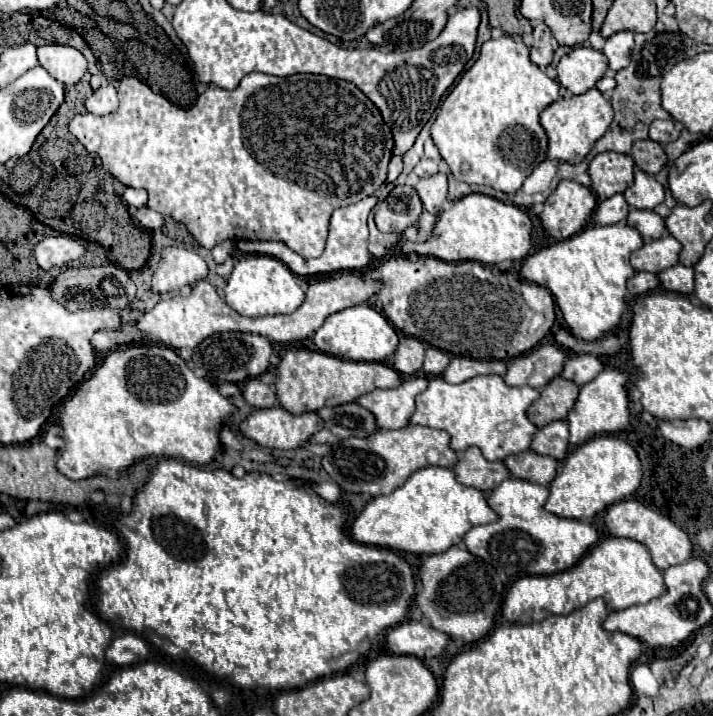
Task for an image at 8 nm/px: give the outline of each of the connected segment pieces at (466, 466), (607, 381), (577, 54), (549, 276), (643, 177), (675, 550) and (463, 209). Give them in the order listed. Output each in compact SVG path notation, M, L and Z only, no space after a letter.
M471 447L463 453L459 463L453 467L457 473L457 479L467 487L477 487L481 491L493 491L497 485L501 485L505 479L509 479L509 471L505 463L487 461L477 447Z
M607 367L593 381L589 381L587 385L581 387L579 399L573 407L573 411L567 415L571 445L581 445L583 441L587 441L599 433L615 433L615 431L623 431L631 425L627 381L629 381L629 375L625 371Z
M573 47L557 65L559 83L573 95L583 95L607 73L607 61L601 51Z
M627 223L605 227L595 225L583 229L571 239L529 255L523 261L521 275L531 283L547 287L555 295L555 301L573 335L585 341L595 341L617 327L625 313L627 279L635 275L629 257L635 249L641 249L641 245L641 233Z
M635 171L635 183L625 191L625 199L635 209L655 209L665 199L663 185L645 171Z
M621 501L621 503L611 505L605 511L605 525L607 525L609 533L615 537L629 537L629 539L635 539L635 541L647 545L653 555L653 563L659 569L667 569L667 567L673 567L673 565L679 565L687 559L691 559L693 545L691 545L689 535L681 527L677 527L669 517L655 513L653 509L645 507L639 501Z
M471 193L453 203L441 213L435 231L425 243L401 243L403 255L429 255L443 261L479 261L487 265L497 265L503 261L523 261L531 251L531 219L525 209L517 205L507 205L489 195Z

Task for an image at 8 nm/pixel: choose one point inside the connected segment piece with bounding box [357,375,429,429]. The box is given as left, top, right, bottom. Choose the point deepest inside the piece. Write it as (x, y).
(393, 408)

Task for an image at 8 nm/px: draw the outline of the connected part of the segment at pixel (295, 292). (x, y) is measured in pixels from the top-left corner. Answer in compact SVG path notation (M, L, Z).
M241 255L225 287L225 299L231 309L243 317L265 317L265 315L289 315L299 309L305 301L303 289L297 285L295 275L287 265L265 255Z

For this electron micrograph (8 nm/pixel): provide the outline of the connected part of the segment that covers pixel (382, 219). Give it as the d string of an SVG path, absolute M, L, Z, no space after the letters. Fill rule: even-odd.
M397 185L389 197L375 207L375 223L383 233L403 233L419 221L423 213L417 191L409 185Z

